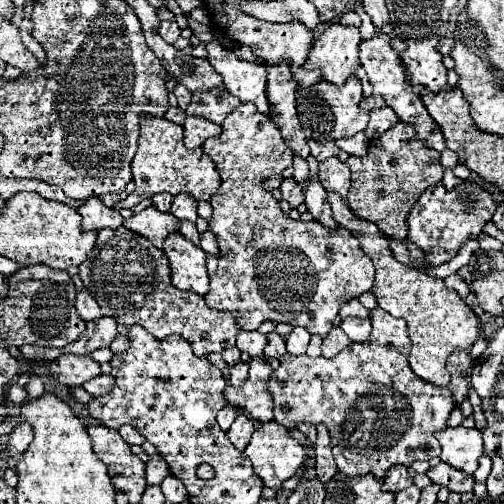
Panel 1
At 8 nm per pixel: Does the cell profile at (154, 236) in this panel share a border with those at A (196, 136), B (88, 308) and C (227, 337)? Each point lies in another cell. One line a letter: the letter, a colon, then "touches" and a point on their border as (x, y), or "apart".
A: apart
B: apart
C: touches (143, 236)

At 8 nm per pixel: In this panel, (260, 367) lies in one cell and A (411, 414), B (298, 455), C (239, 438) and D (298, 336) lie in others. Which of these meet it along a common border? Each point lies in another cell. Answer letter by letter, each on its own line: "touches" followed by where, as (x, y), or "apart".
A: touches (270, 395)
B: touches (265, 421)
C: touches (247, 414)
D: apart

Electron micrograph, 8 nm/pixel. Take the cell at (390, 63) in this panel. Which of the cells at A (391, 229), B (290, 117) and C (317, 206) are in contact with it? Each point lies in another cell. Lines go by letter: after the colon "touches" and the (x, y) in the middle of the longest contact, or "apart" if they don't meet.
A: touches (418, 136)
B: apart
C: apart

